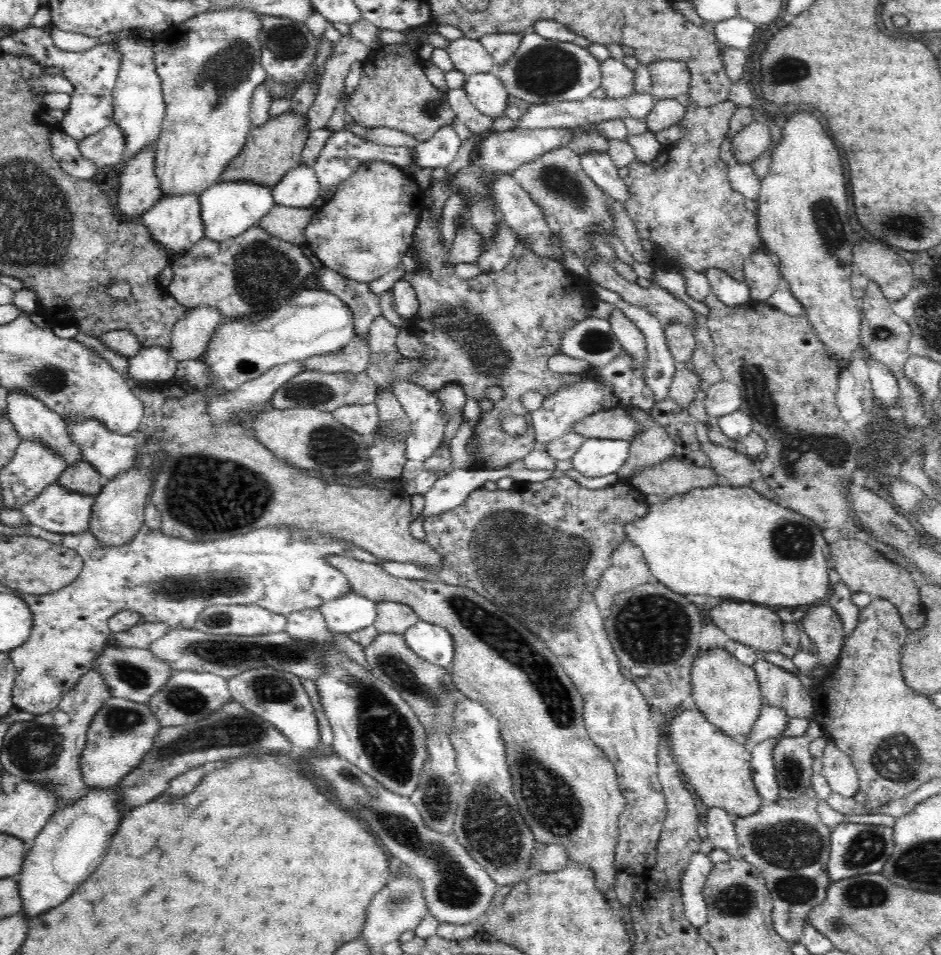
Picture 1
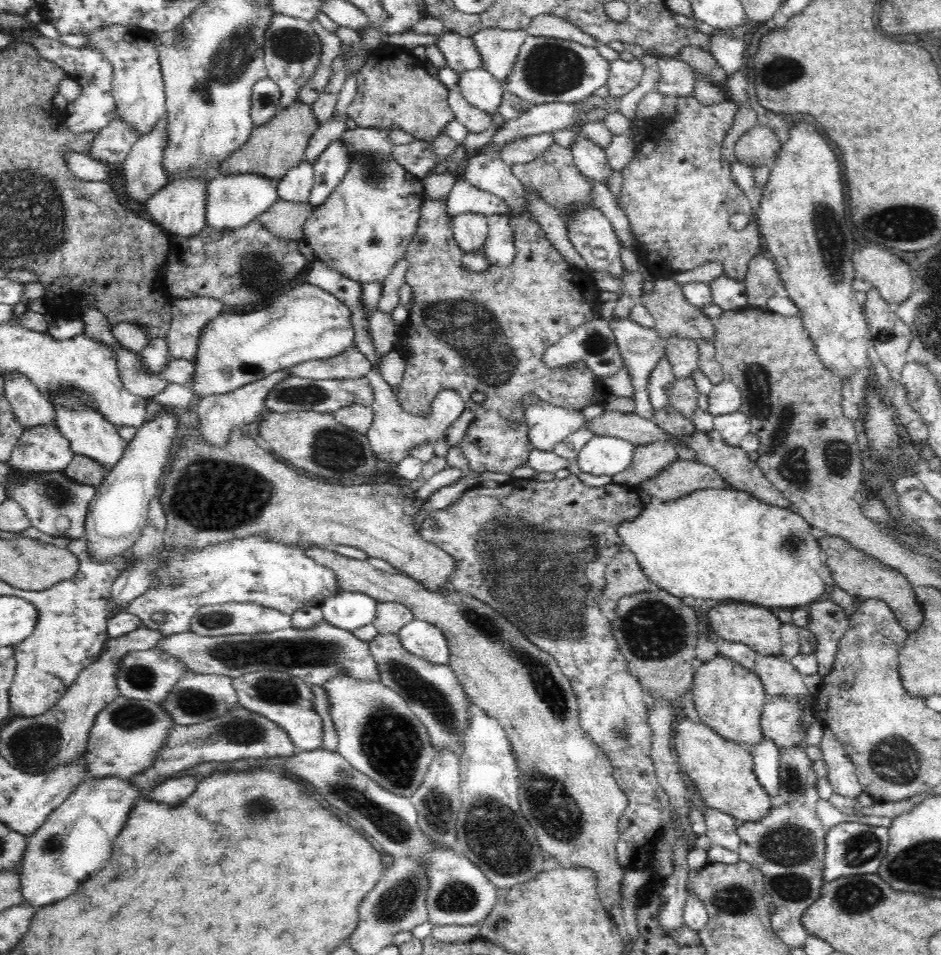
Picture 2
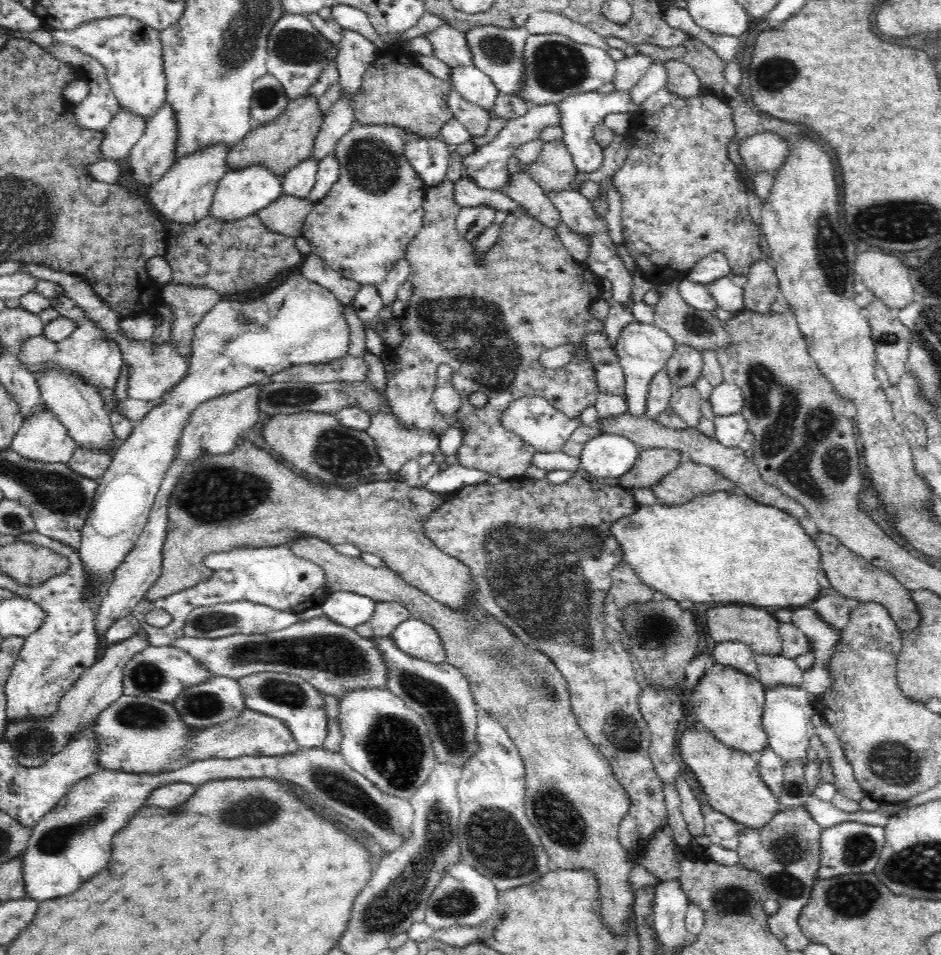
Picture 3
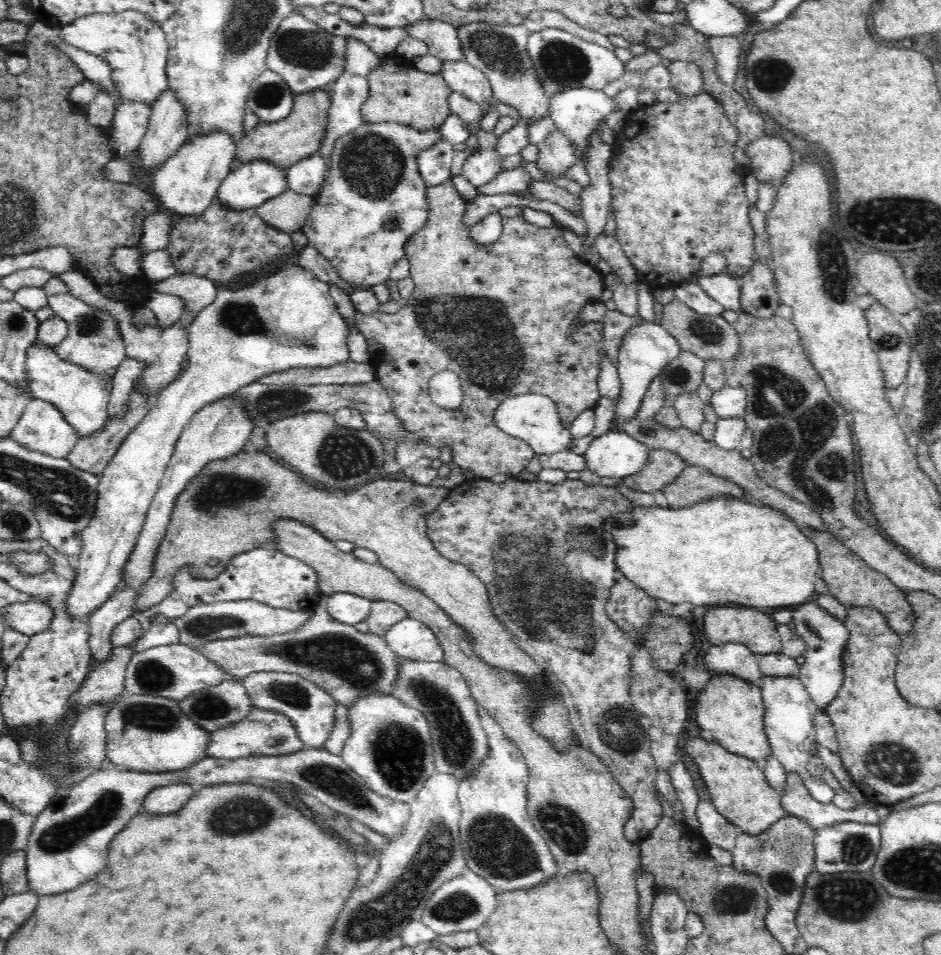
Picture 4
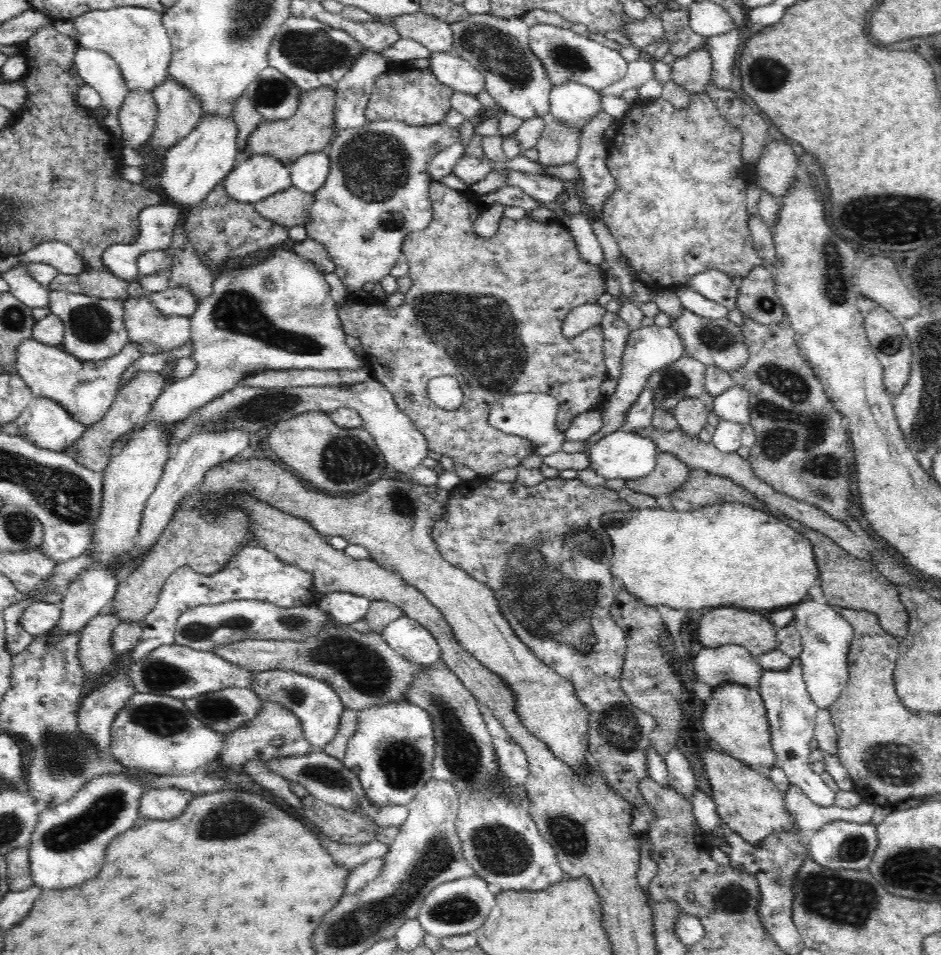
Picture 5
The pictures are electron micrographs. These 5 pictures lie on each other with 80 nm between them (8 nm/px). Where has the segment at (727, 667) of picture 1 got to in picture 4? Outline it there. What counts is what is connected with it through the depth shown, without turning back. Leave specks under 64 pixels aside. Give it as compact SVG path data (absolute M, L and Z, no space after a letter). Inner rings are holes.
M712 674L706 688L699 694L692 694L696 699L696 722L700 728L710 730L714 741L718 741L726 750L733 754L743 755L752 760L766 760L771 756L771 746L764 728L764 701L760 683L749 682L747 679L739 678L733 674Z

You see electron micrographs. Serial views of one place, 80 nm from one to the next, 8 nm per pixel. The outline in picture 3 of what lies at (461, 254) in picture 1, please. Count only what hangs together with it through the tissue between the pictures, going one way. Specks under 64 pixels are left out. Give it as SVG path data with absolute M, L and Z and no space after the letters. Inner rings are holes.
M488 207L460 209L455 220L460 238L470 244L478 240L478 236L482 236L492 226L496 213Z

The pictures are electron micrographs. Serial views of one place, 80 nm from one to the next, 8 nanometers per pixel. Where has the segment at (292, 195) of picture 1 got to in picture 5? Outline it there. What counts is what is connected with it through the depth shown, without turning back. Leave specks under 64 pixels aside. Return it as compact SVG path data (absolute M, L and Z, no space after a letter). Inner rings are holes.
M321 151L298 158L289 168L292 187L306 194L315 194L326 183L330 160L329 156Z

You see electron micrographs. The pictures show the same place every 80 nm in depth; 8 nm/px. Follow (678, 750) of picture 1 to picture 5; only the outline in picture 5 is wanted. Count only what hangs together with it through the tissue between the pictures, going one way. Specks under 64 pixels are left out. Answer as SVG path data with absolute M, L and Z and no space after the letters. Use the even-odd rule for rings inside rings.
M711 747L698 748L698 754L702 764L705 764L706 776L712 787L711 797L716 803L720 817L730 830L748 839L750 843L757 843L772 831L787 829L792 824L793 818L785 807L785 793L778 790L756 767L750 767L735 756L713 750Z

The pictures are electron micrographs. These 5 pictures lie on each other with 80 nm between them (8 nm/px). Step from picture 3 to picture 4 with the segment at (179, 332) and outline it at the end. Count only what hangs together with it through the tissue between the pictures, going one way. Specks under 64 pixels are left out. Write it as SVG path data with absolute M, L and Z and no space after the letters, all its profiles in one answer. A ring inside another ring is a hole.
M196 275L172 276L166 281L156 283L154 290L160 294L175 296L182 301L179 325L188 329L200 312L208 308L218 296L218 287L214 283Z

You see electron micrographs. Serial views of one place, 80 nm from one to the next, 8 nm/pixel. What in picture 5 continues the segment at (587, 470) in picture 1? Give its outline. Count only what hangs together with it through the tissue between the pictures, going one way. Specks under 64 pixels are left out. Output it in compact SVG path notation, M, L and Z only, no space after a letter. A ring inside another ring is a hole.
M622 429L604 435L604 438L593 442L587 450L589 466L592 470L596 470L596 474L608 480L623 478L625 481L648 474L655 465L655 454L658 452L655 444L648 438L642 438L635 432L631 433Z

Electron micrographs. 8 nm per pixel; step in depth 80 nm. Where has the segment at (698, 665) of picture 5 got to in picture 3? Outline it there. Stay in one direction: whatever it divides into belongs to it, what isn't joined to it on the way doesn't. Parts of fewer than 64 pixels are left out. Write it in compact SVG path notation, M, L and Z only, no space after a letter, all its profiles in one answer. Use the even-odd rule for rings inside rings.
M742 642L716 643L713 651L714 662L732 665L732 667L736 667L740 671L746 671L748 675L755 677L758 676L756 662L758 655Z

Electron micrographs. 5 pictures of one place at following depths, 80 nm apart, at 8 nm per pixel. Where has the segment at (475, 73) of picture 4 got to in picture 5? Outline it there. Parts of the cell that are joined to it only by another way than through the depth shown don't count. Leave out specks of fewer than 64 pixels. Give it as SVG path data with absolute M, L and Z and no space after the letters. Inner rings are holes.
M430 54L430 70L453 91L470 96L486 92L487 82L482 71L476 70L465 58L456 54Z

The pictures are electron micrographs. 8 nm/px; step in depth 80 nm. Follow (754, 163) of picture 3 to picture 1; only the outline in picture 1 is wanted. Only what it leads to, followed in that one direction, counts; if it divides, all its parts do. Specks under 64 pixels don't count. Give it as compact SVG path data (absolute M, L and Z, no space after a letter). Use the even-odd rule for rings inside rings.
M763 121L748 123L732 138L732 153L739 164L752 164L770 146L770 132Z

